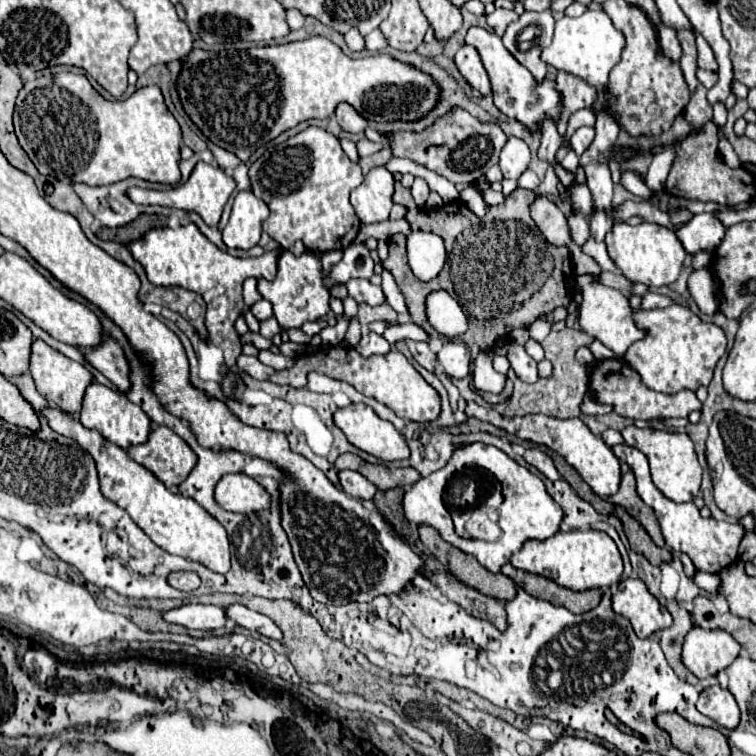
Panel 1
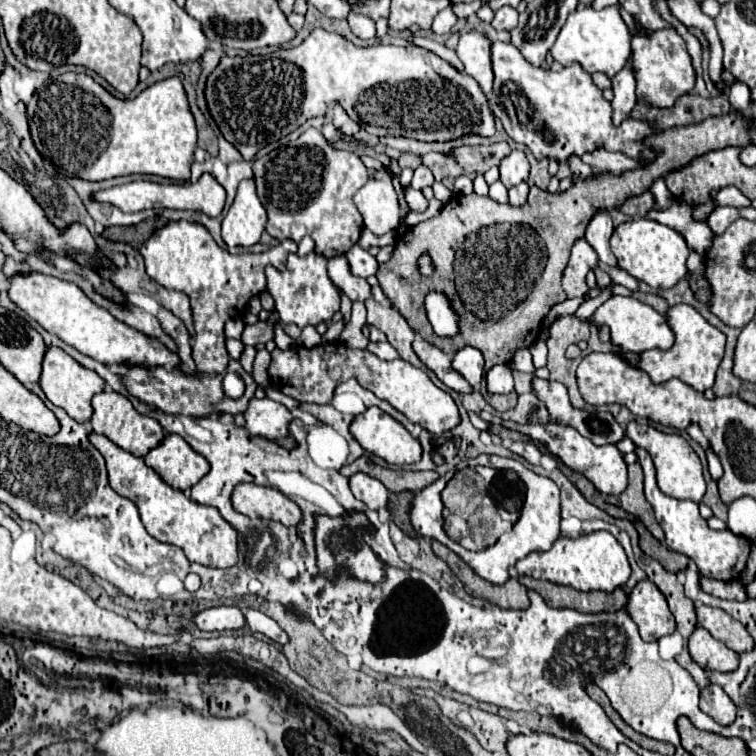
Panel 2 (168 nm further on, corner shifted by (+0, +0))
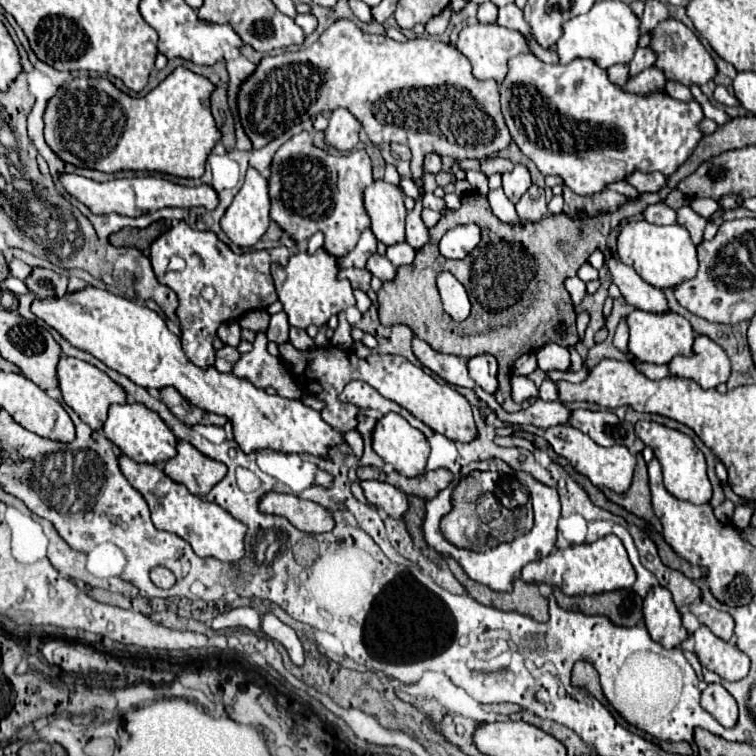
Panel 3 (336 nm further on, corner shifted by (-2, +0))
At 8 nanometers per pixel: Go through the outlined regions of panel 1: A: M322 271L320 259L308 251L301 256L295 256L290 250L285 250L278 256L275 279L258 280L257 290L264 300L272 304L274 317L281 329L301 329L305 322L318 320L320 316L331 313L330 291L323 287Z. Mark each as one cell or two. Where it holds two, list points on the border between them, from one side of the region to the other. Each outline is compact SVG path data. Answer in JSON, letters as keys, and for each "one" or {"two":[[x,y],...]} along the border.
{"A":"one"}

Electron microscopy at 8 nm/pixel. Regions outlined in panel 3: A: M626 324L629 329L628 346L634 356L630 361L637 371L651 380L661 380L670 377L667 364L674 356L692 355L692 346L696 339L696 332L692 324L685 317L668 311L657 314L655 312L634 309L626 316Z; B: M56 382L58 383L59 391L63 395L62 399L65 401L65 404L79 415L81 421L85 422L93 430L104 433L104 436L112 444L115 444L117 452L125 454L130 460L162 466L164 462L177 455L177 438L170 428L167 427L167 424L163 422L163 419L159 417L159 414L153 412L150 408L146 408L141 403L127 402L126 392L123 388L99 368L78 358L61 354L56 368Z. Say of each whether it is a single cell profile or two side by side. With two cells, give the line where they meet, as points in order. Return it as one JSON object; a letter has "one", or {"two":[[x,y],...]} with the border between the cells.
{"A":{"two":[[634,358],[637,357],[644,361],[666,364]]},"B":{"two":[[125,401],[113,403],[107,409],[107,415],[102,423],[101,431]]}}

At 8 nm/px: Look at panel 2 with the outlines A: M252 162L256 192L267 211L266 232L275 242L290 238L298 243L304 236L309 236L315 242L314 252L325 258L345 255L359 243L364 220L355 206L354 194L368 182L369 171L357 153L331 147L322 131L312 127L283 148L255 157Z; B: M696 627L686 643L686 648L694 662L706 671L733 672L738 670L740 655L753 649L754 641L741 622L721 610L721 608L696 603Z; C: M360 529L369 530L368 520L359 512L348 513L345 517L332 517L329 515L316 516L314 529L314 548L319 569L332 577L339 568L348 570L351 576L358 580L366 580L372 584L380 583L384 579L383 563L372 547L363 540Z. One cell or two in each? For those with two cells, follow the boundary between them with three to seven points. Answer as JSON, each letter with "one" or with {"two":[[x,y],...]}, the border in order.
{"A":"one","B":{"two":[[696,625],[704,627],[716,639],[722,641],[739,655]]},"C":"one"}

